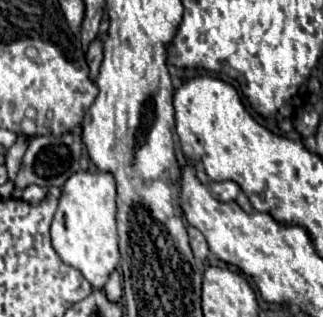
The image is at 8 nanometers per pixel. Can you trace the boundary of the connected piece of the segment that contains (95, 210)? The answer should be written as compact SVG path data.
M80 170L72 174L58 200L58 210L50 228L52 246L58 256L72 268L78 268L92 288L104 288L110 272L118 266L118 232L116 232L116 186L110 172Z

